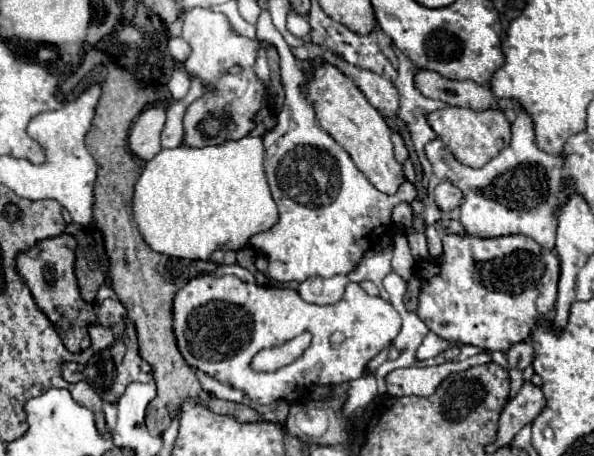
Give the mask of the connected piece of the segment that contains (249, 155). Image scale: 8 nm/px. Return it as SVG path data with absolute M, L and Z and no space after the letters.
M244 137L240 141L228 141L224 145L218 145L218 147L204 147L204 149L192 149L192 147L176 147L176 149L162 149L154 159L150 159L146 165L144 165L144 171L136 183L136 193L134 193L134 219L138 223L138 229L144 237L144 241L156 251L156 253L162 253L162 255L168 255L168 257L178 257L178 259L202 259L202 261L208 261L210 255L214 251L240 251L242 247L248 245L250 237L256 235L256 233L264 233L268 229L272 229L272 225L276 225L278 221L278 207L270 195L270 187L268 187L268 181L266 181L266 175L264 175L264 145L262 145L262 139L260 137Z

